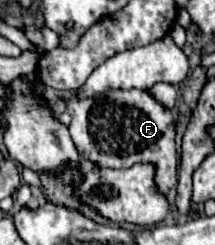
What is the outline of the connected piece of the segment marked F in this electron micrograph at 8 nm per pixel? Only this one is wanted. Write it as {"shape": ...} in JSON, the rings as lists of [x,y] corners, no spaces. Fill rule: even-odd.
{"shape":[[[106,91],[92,99],[70,97],[66,111],[70,113],[70,137],[84,159],[90,159],[98,167],[128,169],[134,163],[152,163],[156,167],[156,189],[166,195],[176,187],[176,145],[174,145],[174,119],[172,113],[156,103],[148,91]]]}

